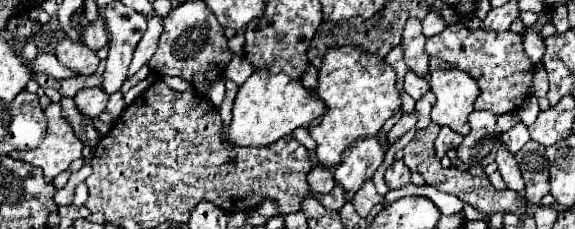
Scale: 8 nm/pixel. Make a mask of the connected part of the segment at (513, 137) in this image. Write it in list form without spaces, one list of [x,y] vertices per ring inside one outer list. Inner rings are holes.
[[[516,123],[512,129],[508,129],[506,133],[502,133],[502,141],[506,143],[506,147],[512,153],[520,151],[528,139],[530,139],[530,135],[528,135],[528,127],[524,123]]]

